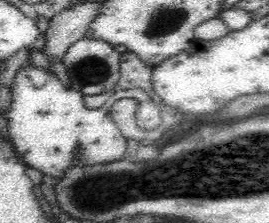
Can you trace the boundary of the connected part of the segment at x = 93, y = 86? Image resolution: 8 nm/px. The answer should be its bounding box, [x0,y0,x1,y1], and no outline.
[64,38,121,96]

